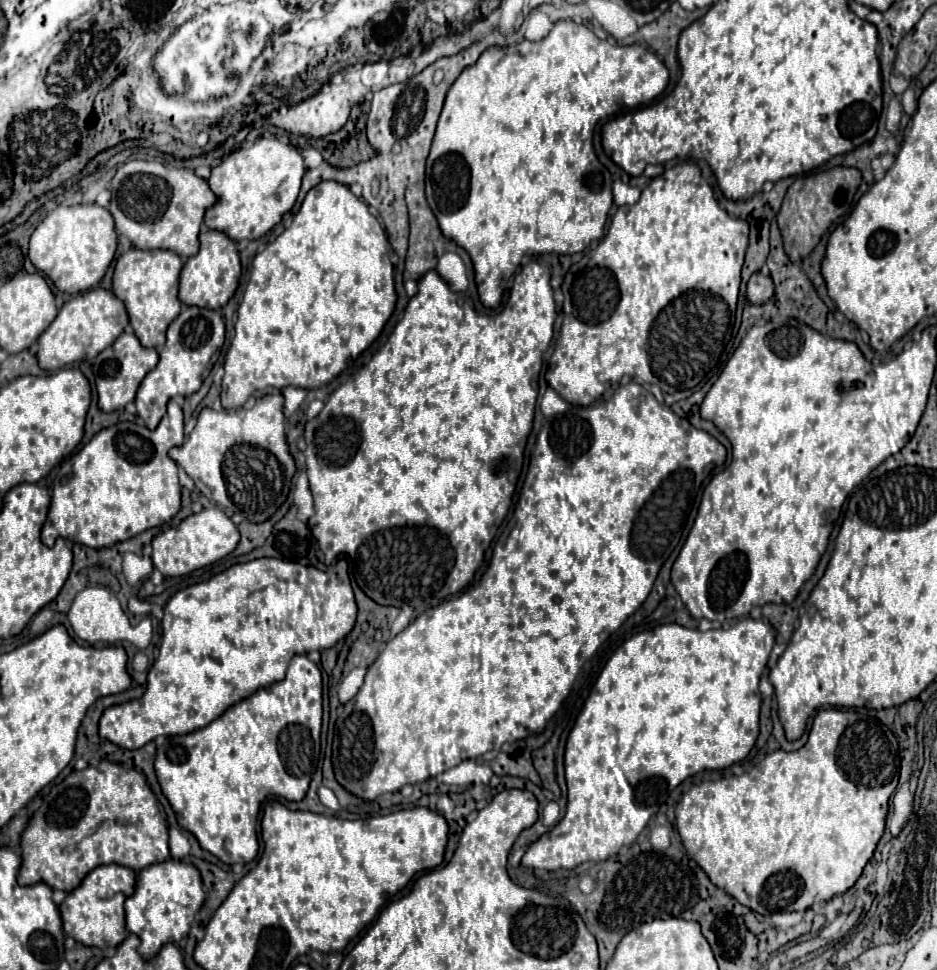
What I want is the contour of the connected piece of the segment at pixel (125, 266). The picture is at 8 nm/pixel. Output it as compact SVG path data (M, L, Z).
M130 248L120 254L114 266L112 292L126 306L130 326L136 332L142 346L162 348L166 342L166 328L174 316L180 312L178 300L178 276L182 270L182 260L176 252L170 250L138 250Z

